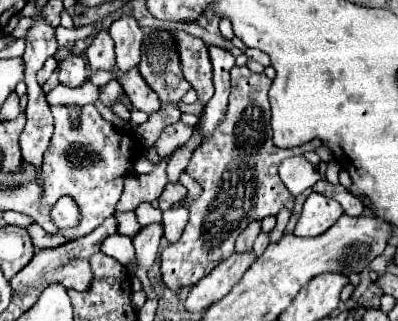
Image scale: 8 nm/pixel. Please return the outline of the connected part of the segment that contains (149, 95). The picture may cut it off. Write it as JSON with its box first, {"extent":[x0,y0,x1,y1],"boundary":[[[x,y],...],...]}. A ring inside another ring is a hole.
{"extent":[113,67,161,115],"boundary":[[[113,67],[113,73],[119,75],[119,83],[121,83],[123,91],[127,93],[127,97],[131,99],[135,109],[145,111],[147,115],[149,113],[153,115],[157,109],[161,109],[161,101],[157,99],[157,93],[143,81],[143,77],[139,75],[139,69],[131,69],[125,75],[117,67]]]}

